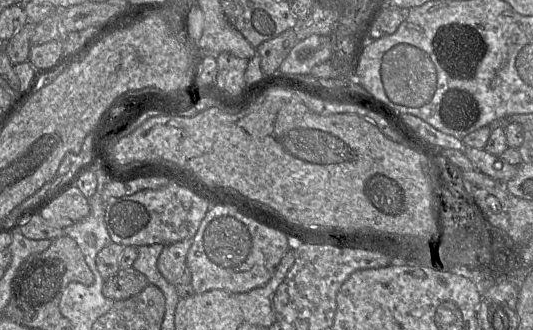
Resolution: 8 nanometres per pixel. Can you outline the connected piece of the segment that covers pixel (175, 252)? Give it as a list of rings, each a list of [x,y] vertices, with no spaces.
[[[184,239],[164,245],[157,260],[157,267],[163,277],[173,285],[180,284],[180,277],[186,265],[187,253],[192,245],[192,239]]]

